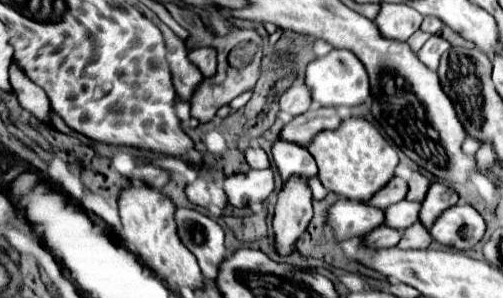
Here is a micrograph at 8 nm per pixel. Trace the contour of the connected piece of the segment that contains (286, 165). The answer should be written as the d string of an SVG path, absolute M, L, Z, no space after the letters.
M276 141L272 147L272 155L284 183L292 175L300 175L302 179L310 179L310 175L318 175L316 161L306 147L300 147L296 143Z

